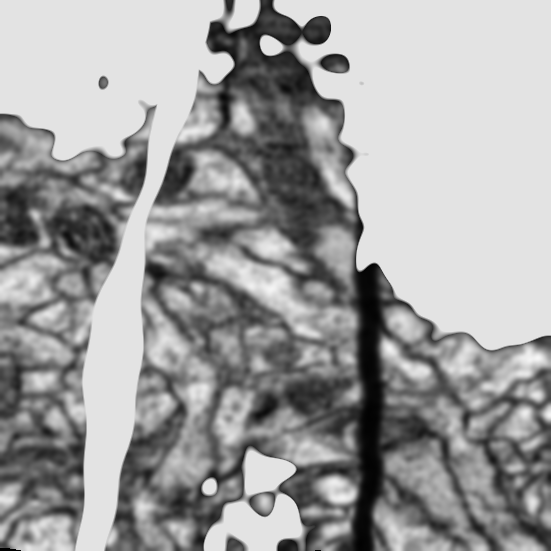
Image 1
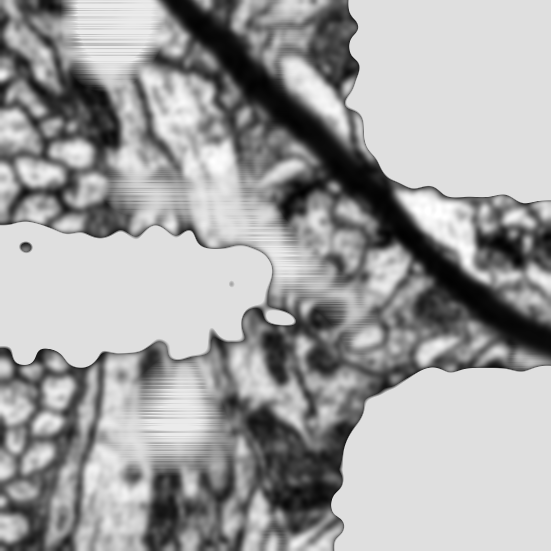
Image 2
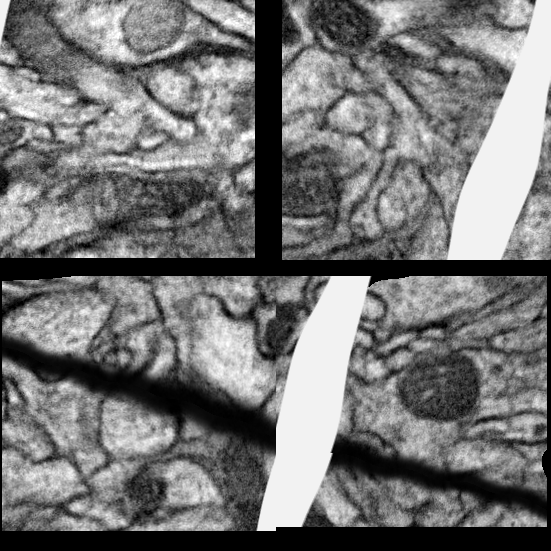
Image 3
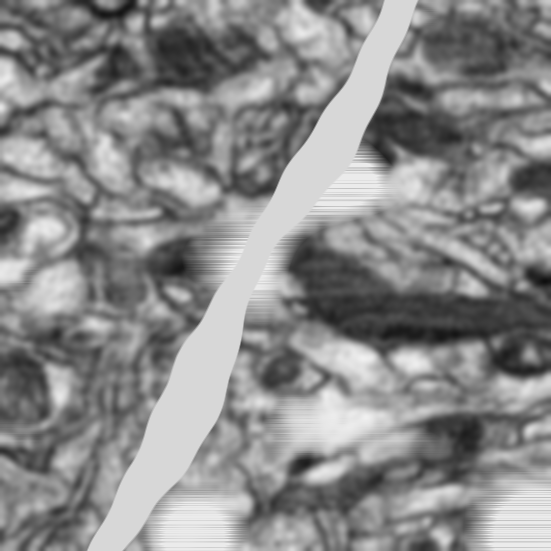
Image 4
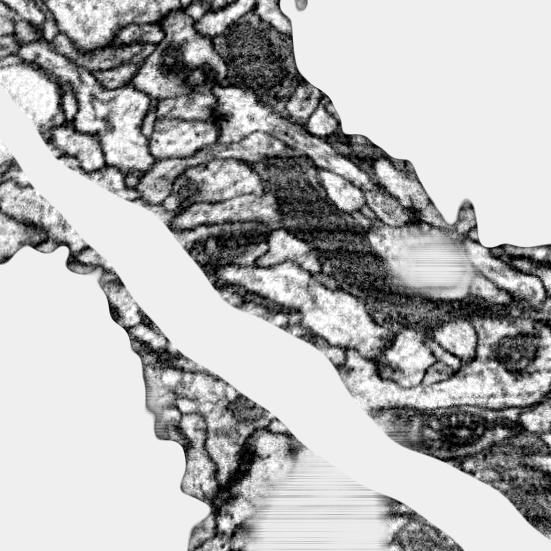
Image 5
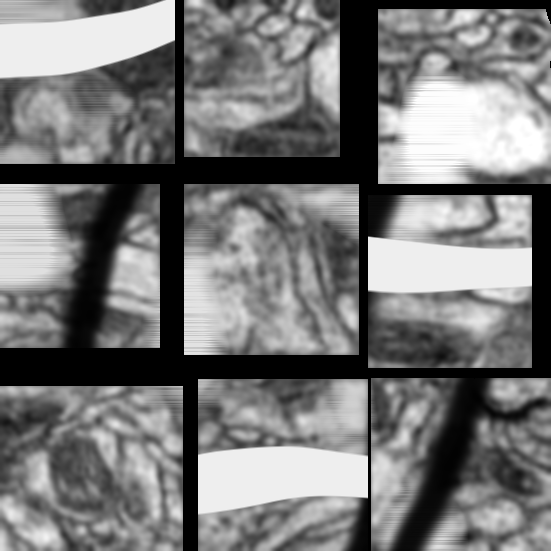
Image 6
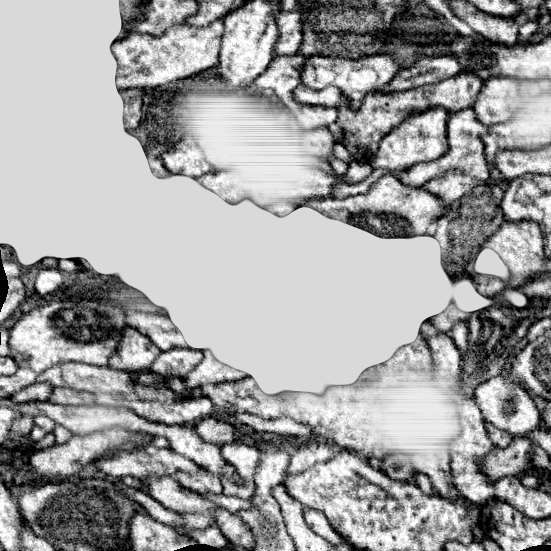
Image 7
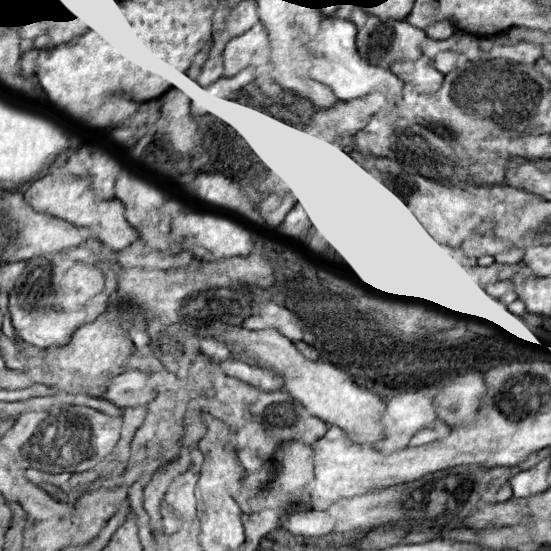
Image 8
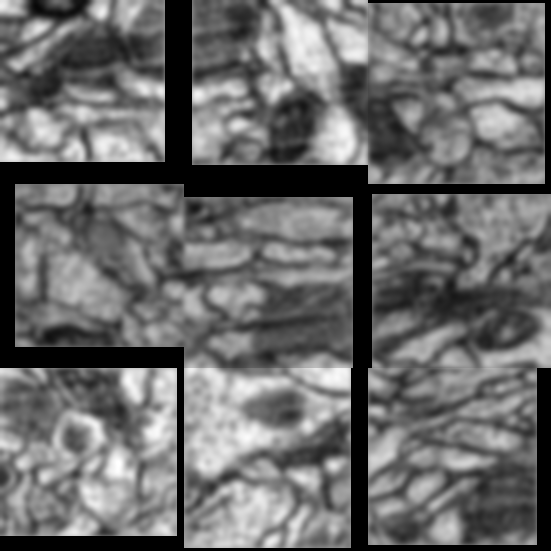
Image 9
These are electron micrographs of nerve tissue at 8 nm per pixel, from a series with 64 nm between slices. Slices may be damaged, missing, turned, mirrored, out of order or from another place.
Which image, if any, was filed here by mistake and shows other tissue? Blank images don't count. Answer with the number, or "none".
2

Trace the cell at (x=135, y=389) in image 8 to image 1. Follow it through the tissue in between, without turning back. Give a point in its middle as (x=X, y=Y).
(x=54, y=318)

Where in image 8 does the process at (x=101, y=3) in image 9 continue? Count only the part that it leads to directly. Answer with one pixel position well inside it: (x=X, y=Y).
(x=223, y=88)

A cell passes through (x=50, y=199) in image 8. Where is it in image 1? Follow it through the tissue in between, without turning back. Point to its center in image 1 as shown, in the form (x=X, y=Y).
(x=36, y=150)

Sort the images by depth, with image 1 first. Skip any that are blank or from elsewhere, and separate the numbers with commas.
1, 3, 5, 8, 4, 6, 7, 9

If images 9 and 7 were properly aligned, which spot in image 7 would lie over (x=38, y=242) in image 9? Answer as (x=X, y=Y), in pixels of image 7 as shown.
(x=543, y=207)

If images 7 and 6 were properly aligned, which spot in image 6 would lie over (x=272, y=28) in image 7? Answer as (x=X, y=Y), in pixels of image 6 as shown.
(x=396, y=483)

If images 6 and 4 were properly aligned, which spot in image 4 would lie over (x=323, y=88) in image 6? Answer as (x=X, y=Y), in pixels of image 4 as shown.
(x=341, y=67)

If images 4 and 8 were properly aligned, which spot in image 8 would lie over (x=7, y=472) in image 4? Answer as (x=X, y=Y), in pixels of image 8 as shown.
(x=36, y=505)

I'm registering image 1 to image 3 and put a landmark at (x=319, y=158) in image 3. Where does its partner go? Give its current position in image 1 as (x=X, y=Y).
(x=8, y=349)

